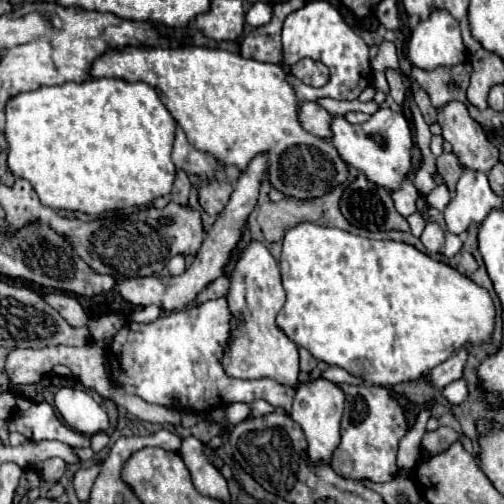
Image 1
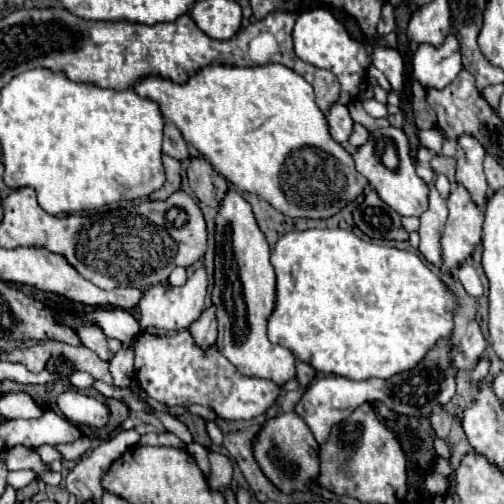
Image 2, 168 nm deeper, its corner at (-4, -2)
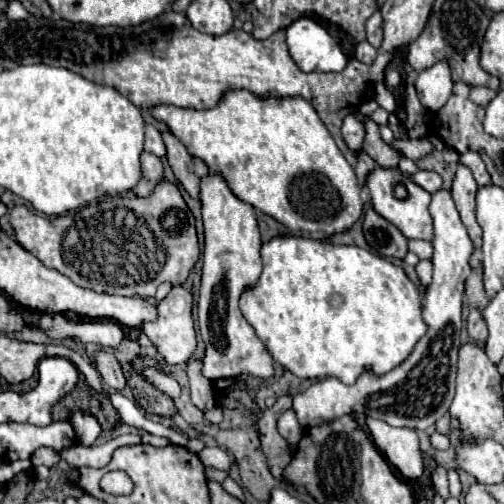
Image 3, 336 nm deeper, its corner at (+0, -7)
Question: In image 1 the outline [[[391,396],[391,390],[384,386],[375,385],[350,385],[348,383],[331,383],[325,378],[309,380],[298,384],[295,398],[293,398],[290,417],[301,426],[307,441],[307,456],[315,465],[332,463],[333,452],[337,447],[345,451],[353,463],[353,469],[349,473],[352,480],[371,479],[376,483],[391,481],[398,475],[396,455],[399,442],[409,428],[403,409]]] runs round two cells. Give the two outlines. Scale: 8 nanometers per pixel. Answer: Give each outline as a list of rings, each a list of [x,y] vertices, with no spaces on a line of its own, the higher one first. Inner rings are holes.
[[[325,378],[309,380],[298,384],[293,398],[290,417],[301,426],[307,441],[307,456],[315,465],[332,463],[333,452],[341,442],[341,420],[344,413],[345,397],[338,384]]]
[[[338,384],[345,397],[341,420],[341,442],[339,449],[345,451],[353,463],[349,473],[352,480],[371,479],[376,483],[391,481],[398,475],[396,455],[399,442],[409,428],[403,409],[384,386]]]

